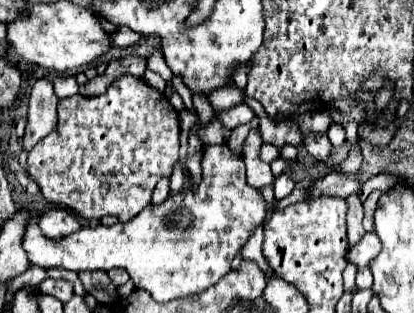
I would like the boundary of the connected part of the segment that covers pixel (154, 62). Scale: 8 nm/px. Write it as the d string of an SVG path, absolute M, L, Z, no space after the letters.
M155 52L155 54L151 54L151 58L147 60L147 68L149 70L153 70L153 72L157 72L157 74L161 74L161 78L165 80L165 84L167 84L167 88L165 88L165 92L171 96L175 90L173 90L173 86L171 86L171 78L173 78L173 72L169 70L169 66L165 64L165 60L163 60L163 56L161 56L161 52Z

